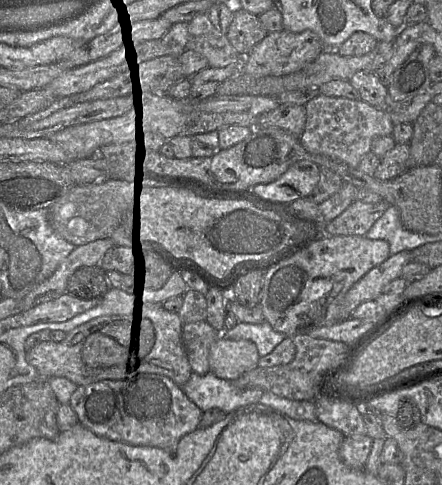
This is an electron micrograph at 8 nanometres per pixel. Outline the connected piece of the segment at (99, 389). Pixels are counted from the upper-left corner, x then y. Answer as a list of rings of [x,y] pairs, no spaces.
[[[136,375],[121,379],[103,379],[79,385],[69,405],[79,423],[96,435],[138,446],[152,446],[174,451],[180,439],[200,426],[203,411],[170,378]]]

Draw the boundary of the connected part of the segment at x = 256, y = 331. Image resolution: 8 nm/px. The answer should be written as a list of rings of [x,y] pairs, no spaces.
[[[267,321],[259,324],[240,322],[234,328],[225,330],[221,335],[228,339],[252,341],[257,346],[260,357],[271,353],[287,337],[285,334],[274,330]]]

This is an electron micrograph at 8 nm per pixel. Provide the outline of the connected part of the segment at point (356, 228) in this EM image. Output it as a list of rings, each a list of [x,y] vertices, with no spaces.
[[[356,200],[337,218],[324,225],[324,233],[332,236],[366,236],[390,206],[385,200],[376,204]]]

